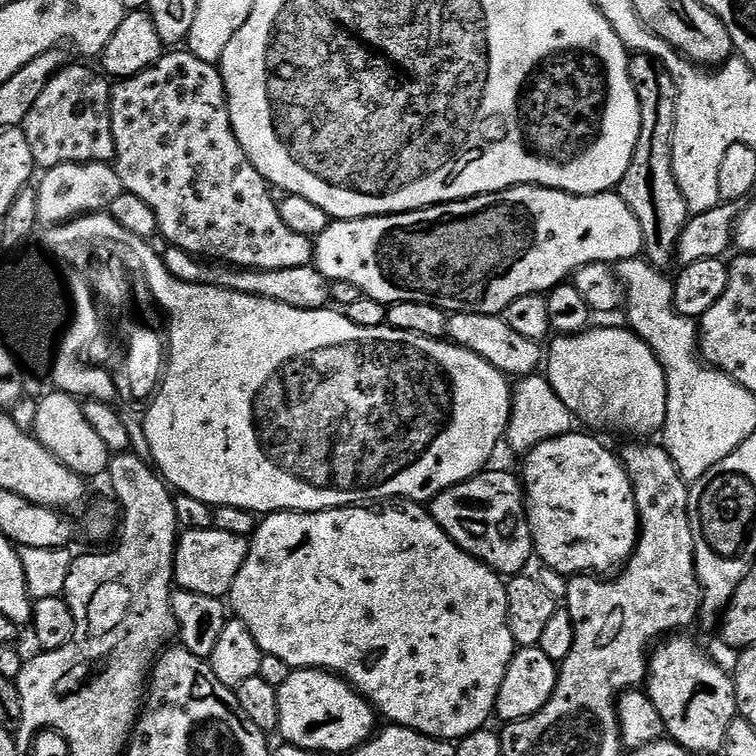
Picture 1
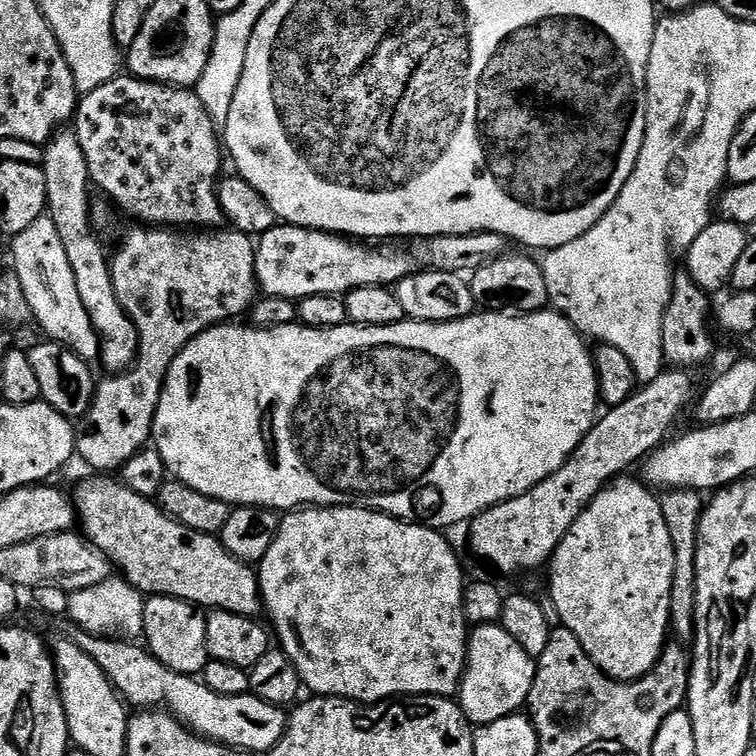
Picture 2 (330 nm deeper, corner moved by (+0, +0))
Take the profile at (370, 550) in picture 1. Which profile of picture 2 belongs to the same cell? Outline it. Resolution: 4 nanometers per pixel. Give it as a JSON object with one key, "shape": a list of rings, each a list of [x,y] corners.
{"shape":[[[305,506],[292,510],[280,521],[280,529],[274,538],[266,558],[258,565],[260,577],[260,598],[263,611],[268,612],[267,623],[280,639],[279,651],[287,654],[298,670],[301,685],[317,696],[340,696],[343,700],[354,700],[361,704],[379,704],[393,698],[405,696],[447,696],[455,697],[464,677],[464,664],[468,660],[468,638],[470,625],[464,613],[464,589],[466,579],[460,569],[460,560],[454,549],[448,545],[443,531],[426,528],[422,524],[401,520],[377,512],[371,508],[349,508],[347,506]]]}

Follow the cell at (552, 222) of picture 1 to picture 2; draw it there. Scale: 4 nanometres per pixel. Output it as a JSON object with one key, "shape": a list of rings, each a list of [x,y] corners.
{"shape":[[[280,222],[256,244],[256,283],[264,296],[299,302],[307,296],[344,296],[355,288],[394,286],[403,276],[412,275],[414,260],[409,253],[408,257],[380,247],[384,246],[369,246],[340,234]]]}

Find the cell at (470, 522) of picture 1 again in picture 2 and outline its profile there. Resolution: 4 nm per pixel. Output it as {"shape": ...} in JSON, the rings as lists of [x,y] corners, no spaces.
{"shape":[[[684,370],[661,371],[660,376],[658,378],[654,378],[654,382],[643,385],[643,387],[641,387],[639,390],[634,391],[629,399],[622,402],[621,405],[609,407],[607,411],[605,411],[605,416],[603,413],[603,415],[597,419],[595,426],[590,430],[590,434],[586,434],[586,438],[580,443],[578,450],[574,450],[572,457],[569,458],[569,460],[566,461],[557,472],[550,474],[550,478],[546,478],[542,482],[538,482],[538,486],[534,486],[530,489],[530,491],[528,491],[526,494],[522,494],[518,498],[510,498],[506,502],[494,505],[493,508],[487,508],[485,512],[480,512],[476,516],[475,520],[471,521],[470,529],[472,528],[473,550],[476,551],[486,563],[493,564],[493,566],[496,567],[500,572],[532,572],[535,570],[535,568],[542,567],[543,564],[545,567],[545,565],[551,561],[553,554],[556,553],[556,547],[562,542],[562,538],[568,533],[570,526],[574,526],[574,522],[582,514],[582,510],[586,510],[586,506],[589,504],[589,502],[592,501],[592,499],[595,498],[600,491],[608,487],[613,480],[623,477],[625,473],[627,473],[624,472],[627,470],[627,468],[634,467],[636,463],[637,467],[641,461],[651,456],[661,444],[665,443],[665,441],[669,439],[670,433],[668,433],[668,431],[675,426],[676,419],[678,419],[679,416],[684,412],[684,407],[686,407],[688,403],[691,405],[694,400],[694,392],[692,396],[692,380],[688,376],[691,375]]]}

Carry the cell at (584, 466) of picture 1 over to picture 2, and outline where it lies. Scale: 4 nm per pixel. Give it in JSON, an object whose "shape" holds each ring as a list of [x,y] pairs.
{"shape":[[[617,478],[613,480],[608,487],[600,491],[589,502],[586,510],[582,510],[582,514],[576,519],[574,526],[570,526],[570,530],[556,547],[556,553],[553,554],[550,561],[552,573],[548,576],[548,588],[552,591],[553,605],[551,604],[551,607],[554,609],[555,619],[563,627],[568,628],[570,634],[574,634],[574,638],[578,638],[578,642],[582,642],[586,654],[606,675],[611,676],[614,680],[625,682],[641,680],[660,660],[660,656],[664,652],[664,645],[670,636],[670,625],[672,623],[670,596],[674,586],[674,542],[670,542],[670,530],[666,526],[666,518],[662,514],[662,506],[660,505],[657,493],[649,488],[643,479],[628,479]]]}

